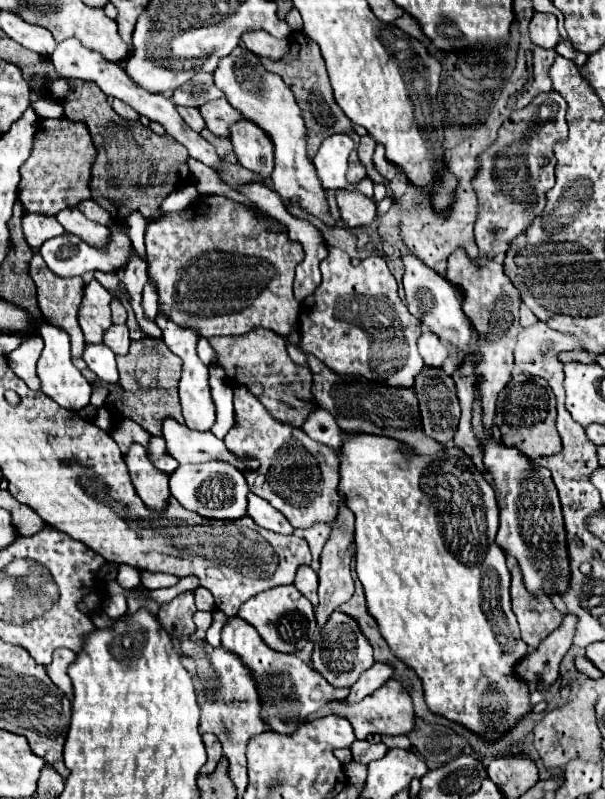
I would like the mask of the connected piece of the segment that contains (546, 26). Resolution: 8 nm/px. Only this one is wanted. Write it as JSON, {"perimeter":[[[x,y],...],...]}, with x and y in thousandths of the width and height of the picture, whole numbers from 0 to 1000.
{"perimeter":[[[884,16],[874,31],[878,41],[878,54],[891,56],[898,61],[914,61],[924,51],[924,39],[921,39],[921,24],[917,19],[901,19],[901,16]]]}

